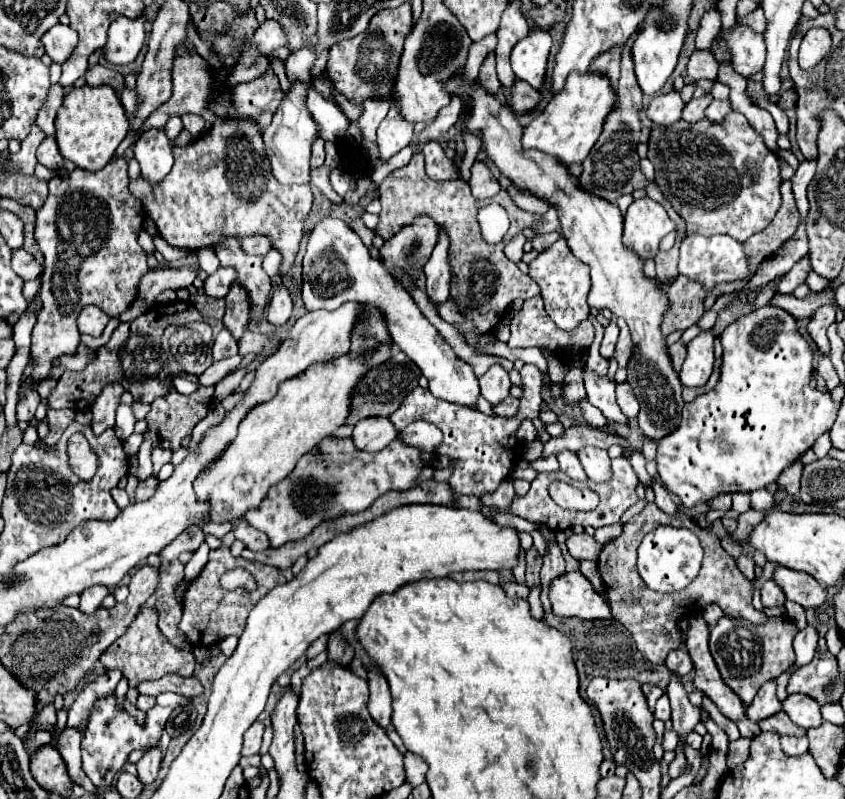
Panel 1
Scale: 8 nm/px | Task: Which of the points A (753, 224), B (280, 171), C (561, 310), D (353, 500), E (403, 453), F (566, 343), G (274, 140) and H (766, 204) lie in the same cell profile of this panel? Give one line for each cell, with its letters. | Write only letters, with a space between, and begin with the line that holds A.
A H
B G
C
D E
F

